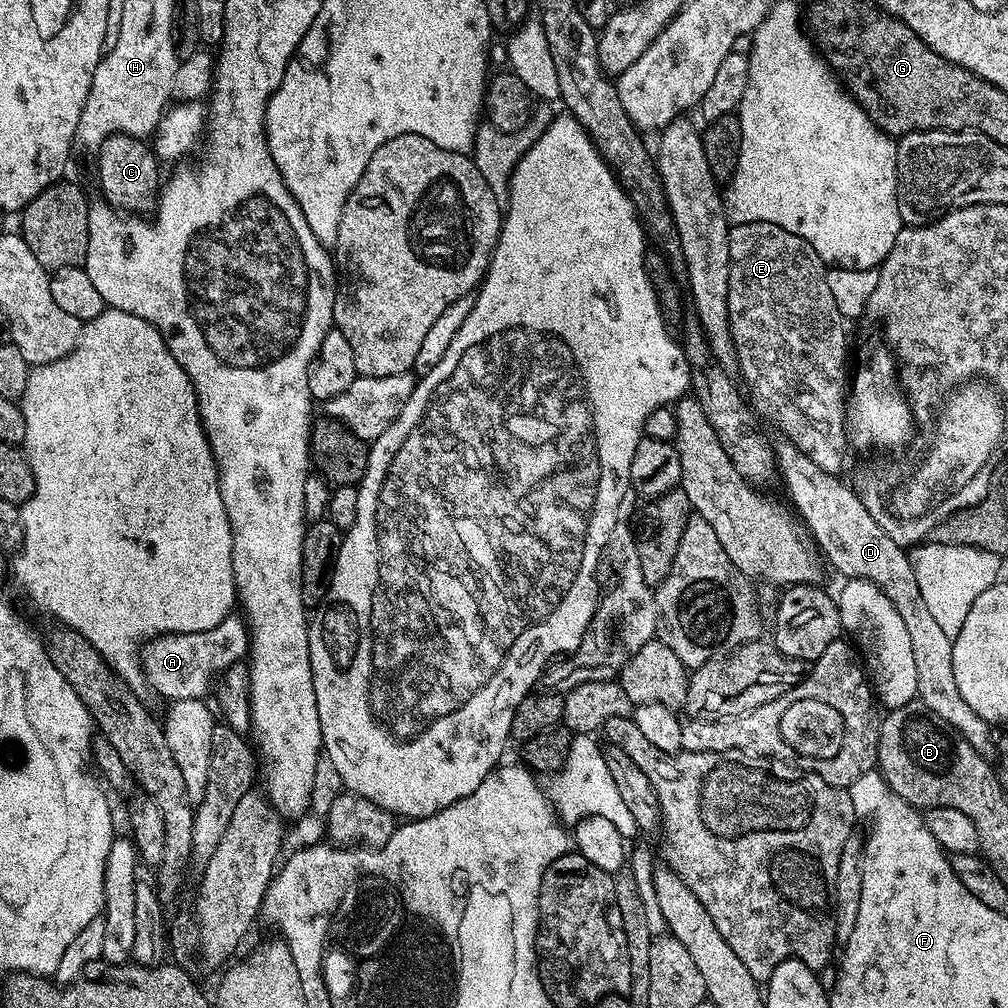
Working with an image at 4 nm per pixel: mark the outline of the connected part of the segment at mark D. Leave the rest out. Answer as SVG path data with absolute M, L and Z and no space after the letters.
M789 444L782 446L777 451L777 462L782 480L784 478L795 506L804 515L805 521L803 520L803 523L805 527L808 526L812 530L820 543L828 548L832 547L832 560L836 563L837 568L844 573L845 577L864 578L877 585L898 610L898 614L900 614L910 636L916 636L916 632L912 632L912 628L924 628L924 624L937 624L936 628L939 628L938 620L934 618L934 614L930 613L930 608L926 605L926 600L922 590L920 590L911 555L905 547L896 544L884 528L874 520L859 493L852 488L849 490L842 482L843 479L826 479L826 474L822 468L815 465L796 447Z

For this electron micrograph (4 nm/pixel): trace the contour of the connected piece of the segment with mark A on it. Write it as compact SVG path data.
M233 614L225 618L214 630L205 632L166 632L156 634L143 641L144 649L140 652L140 672L144 680L160 696L165 696L165 701L174 700L198 700L205 697L208 688L208 677L214 672L224 668L231 669L245 659L248 655L250 637L245 624L239 615Z

